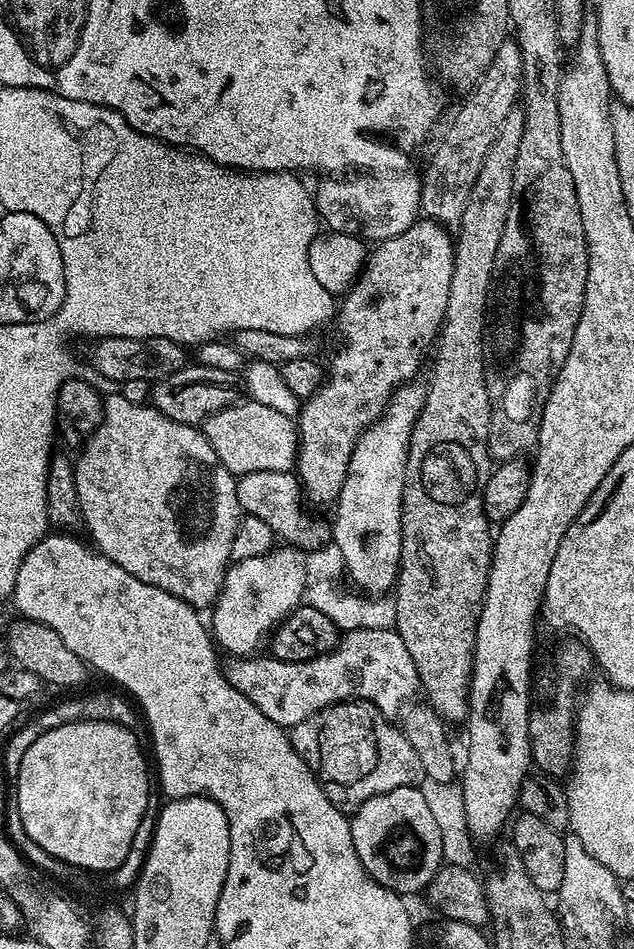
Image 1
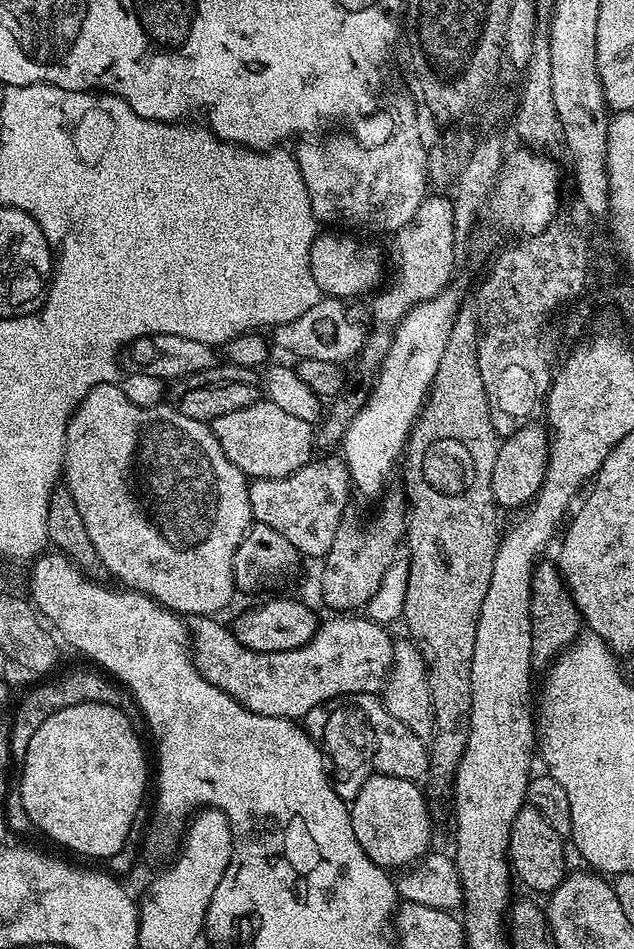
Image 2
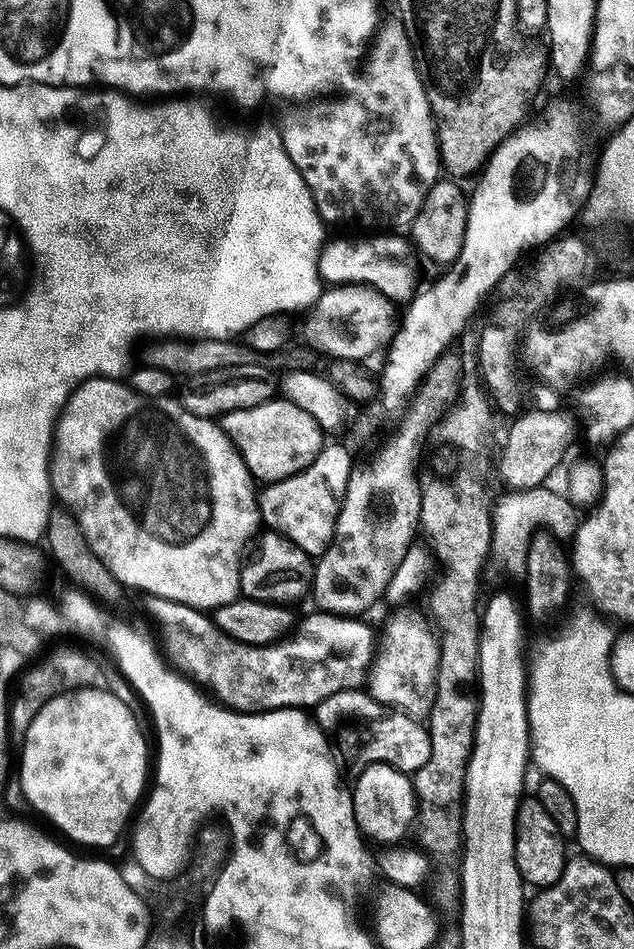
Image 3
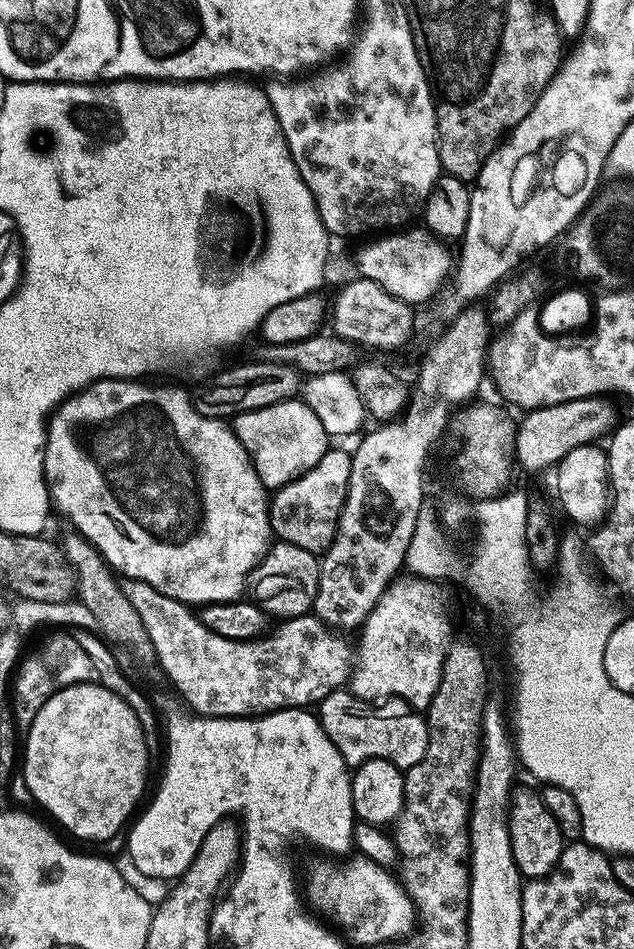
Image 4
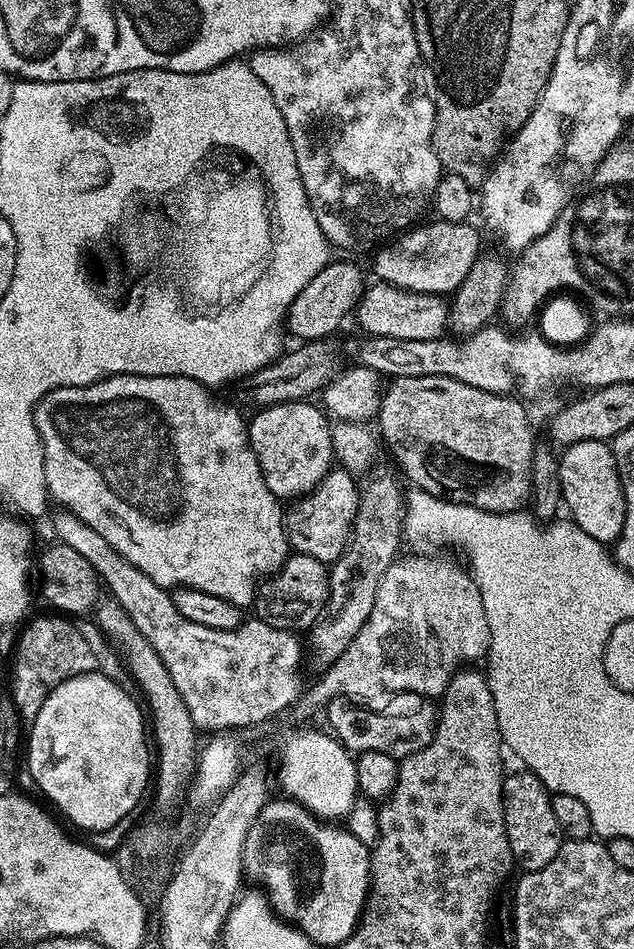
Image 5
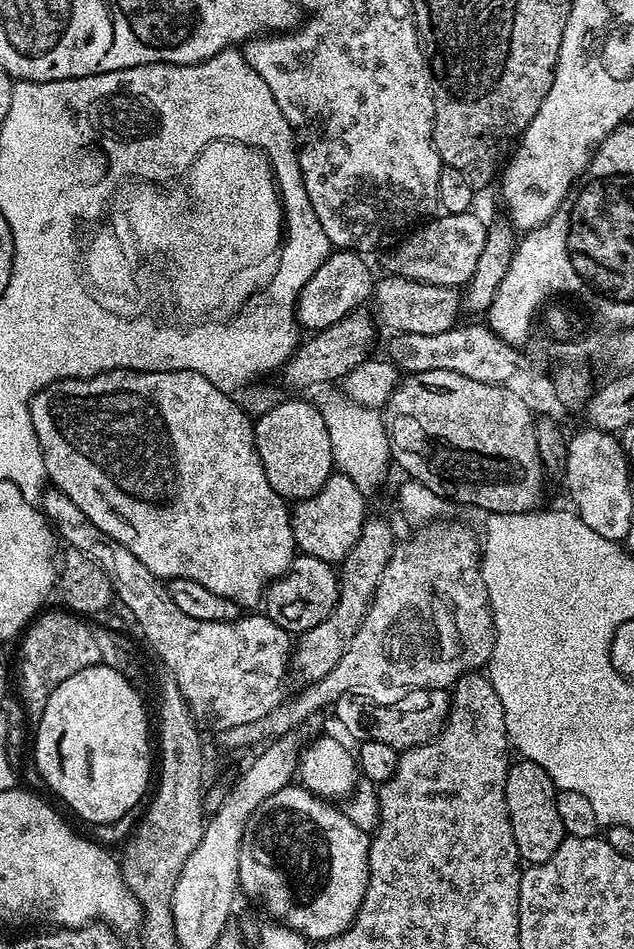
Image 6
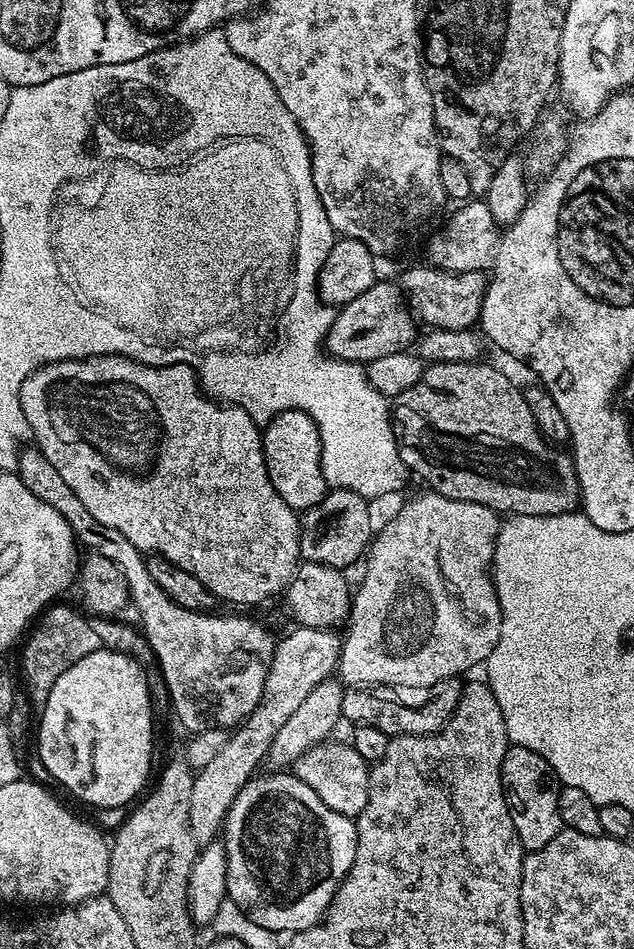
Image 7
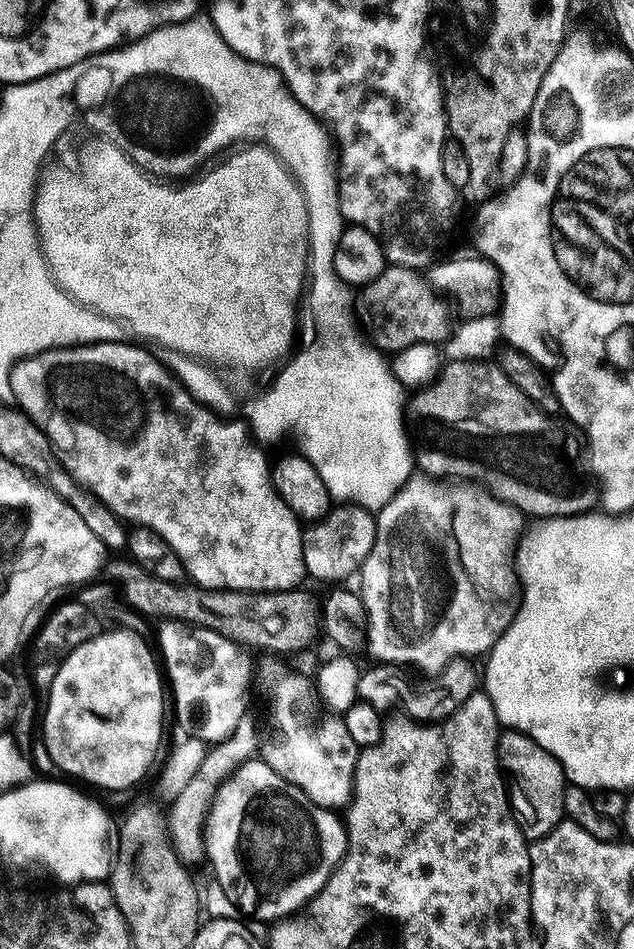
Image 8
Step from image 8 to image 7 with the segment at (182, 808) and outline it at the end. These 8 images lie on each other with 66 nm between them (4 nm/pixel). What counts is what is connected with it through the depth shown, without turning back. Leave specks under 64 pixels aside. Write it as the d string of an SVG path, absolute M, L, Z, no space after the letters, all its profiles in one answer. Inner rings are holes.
M299 626L293 629L289 636L276 640L270 670L266 674L266 686L258 706L254 706L247 720L229 735L226 746L222 746L222 750L218 750L218 754L214 754L214 758L210 758L210 762L206 762L206 766L199 768L193 775L188 821L197 845L213 843L225 823L234 798L242 786L257 775L256 767L265 761L278 730L309 697L310 692L337 671L342 643L339 631Z

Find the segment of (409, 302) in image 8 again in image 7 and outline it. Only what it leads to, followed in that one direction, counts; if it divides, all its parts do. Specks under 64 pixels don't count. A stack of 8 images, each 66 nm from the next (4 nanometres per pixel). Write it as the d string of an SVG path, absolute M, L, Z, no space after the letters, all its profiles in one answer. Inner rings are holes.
M384 278L377 279L375 284L366 290L366 294L358 294L354 302L343 305L333 315L332 325L328 335L324 338L323 347L327 355L336 357L337 360L349 360L355 364L369 365L373 360L386 358L386 354L398 354L409 351L417 343L418 331L416 332L417 321L406 303L405 295L395 283L392 284Z

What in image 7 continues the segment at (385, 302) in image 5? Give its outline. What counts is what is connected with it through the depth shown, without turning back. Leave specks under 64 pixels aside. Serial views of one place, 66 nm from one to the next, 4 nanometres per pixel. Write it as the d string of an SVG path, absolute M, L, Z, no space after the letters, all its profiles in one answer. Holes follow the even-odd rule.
M431 266L410 268L402 273L398 286L405 295L412 314L427 327L439 330L462 331L471 329L478 321L484 297L487 295L487 277L480 271L446 272Z

